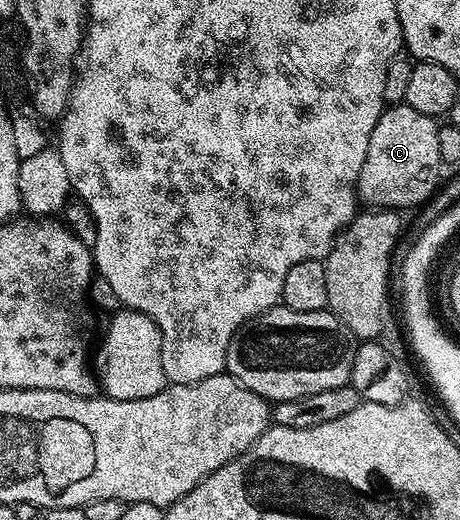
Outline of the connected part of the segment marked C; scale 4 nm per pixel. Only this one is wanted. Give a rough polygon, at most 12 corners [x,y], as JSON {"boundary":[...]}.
{"boundary":[[385,107],[358,174],[359,203],[405,210],[441,183],[439,129]]}

